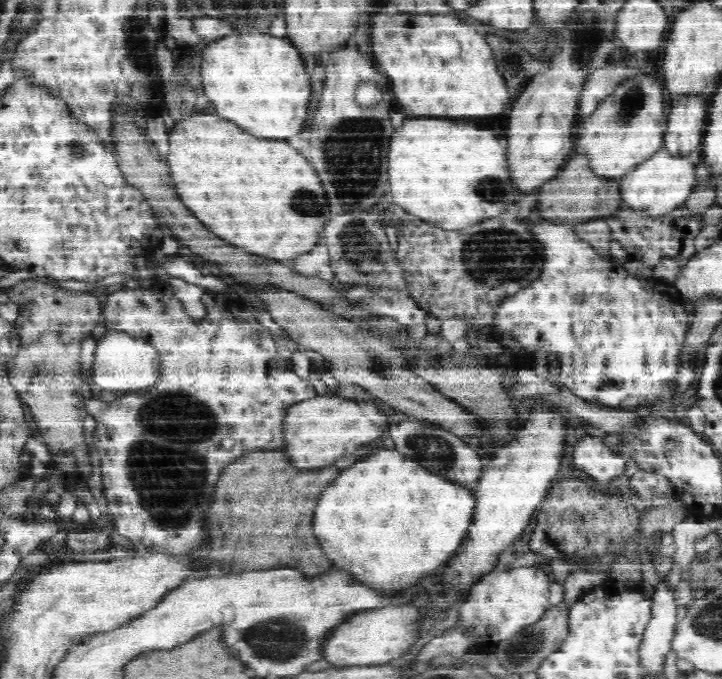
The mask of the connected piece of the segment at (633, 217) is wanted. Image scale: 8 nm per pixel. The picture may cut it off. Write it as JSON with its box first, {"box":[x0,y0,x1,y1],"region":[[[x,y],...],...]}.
{"box":[606,204,704,270],"region":[[[680,204],[672,212],[660,214],[660,216],[648,216],[644,210],[632,210],[632,208],[620,208],[616,214],[606,216],[612,232],[612,241],[616,240],[628,254],[628,260],[642,262],[648,268],[658,266],[662,260],[672,258],[678,262],[680,270],[688,264],[688,260],[697,252],[694,247],[694,239],[700,230],[704,228],[704,216],[696,216],[696,212],[688,210],[686,204]]]}

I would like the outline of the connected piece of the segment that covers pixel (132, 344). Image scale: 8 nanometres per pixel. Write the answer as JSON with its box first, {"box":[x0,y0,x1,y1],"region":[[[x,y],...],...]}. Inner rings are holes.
{"box":[94,327,160,390],"region":[[[106,327],[104,336],[96,339],[94,352],[94,382],[106,390],[138,390],[150,386],[160,376],[160,354],[158,349],[146,338],[134,336],[126,330]],[[134,378],[134,384],[130,384]]]}

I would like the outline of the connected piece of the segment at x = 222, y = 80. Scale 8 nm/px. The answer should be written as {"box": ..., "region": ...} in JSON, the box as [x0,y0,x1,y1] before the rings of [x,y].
{"box":[203,34,312,138],"region":[[[232,34],[218,42],[208,42],[203,58],[203,81],[204,89],[218,114],[236,122],[258,138],[292,138],[306,128],[312,100],[312,76],[306,58],[288,36]]]}

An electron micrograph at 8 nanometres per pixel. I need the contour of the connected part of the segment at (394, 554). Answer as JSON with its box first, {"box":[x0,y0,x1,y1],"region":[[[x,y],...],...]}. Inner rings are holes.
{"box":[314,448,478,587],"region":[[[382,448],[344,470],[322,492],[314,518],[315,535],[334,566],[351,570],[357,579],[371,586],[400,587],[423,580],[430,572],[447,564],[470,538],[469,528],[475,522],[478,495],[476,487],[436,472],[392,448]]]}

